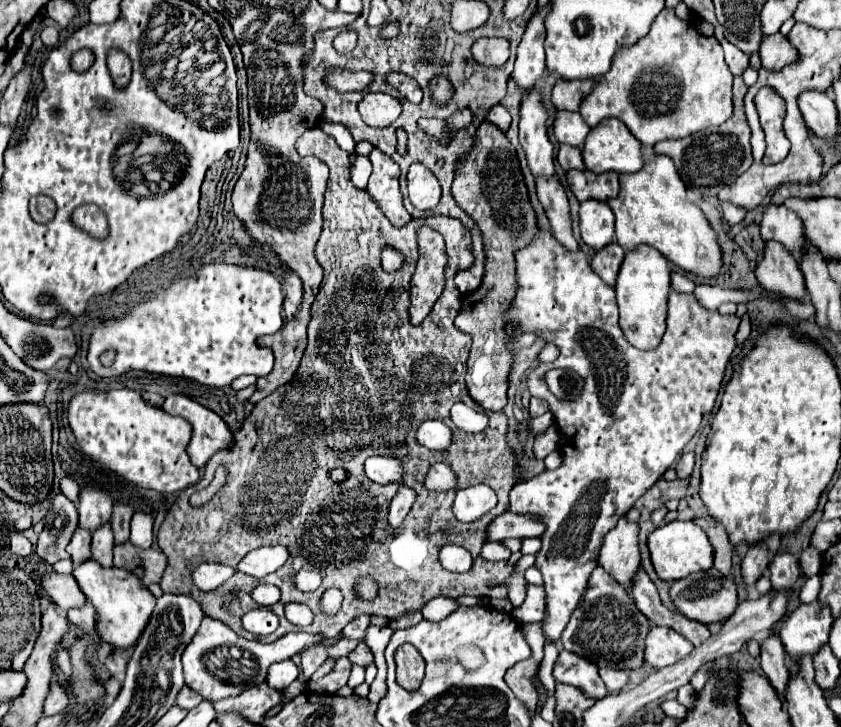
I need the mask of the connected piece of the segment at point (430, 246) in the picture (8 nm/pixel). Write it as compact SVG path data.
M427 226L421 227L418 232L418 248L420 258L408 290L410 292L408 316L414 326L418 326L428 316L434 300L440 296L444 288L444 264L446 264L444 240L437 231Z

